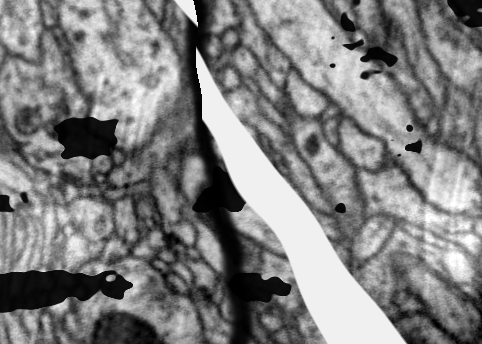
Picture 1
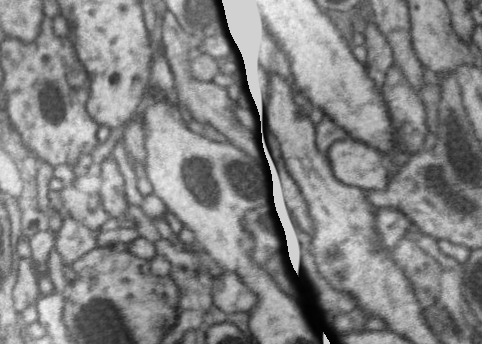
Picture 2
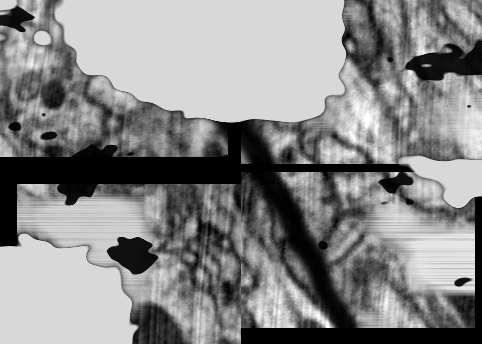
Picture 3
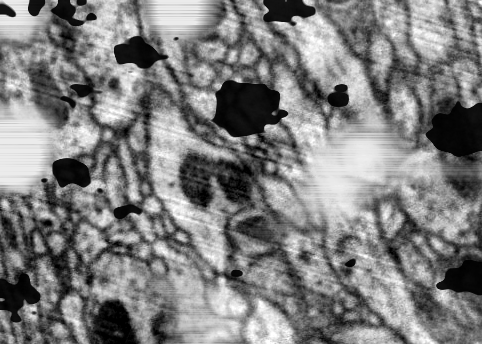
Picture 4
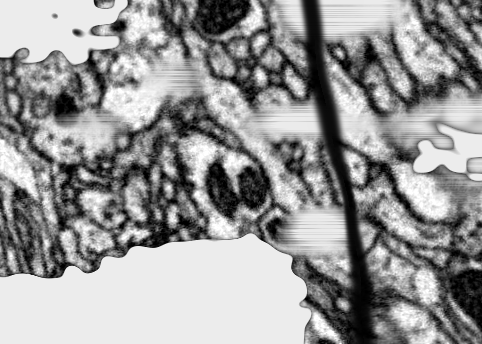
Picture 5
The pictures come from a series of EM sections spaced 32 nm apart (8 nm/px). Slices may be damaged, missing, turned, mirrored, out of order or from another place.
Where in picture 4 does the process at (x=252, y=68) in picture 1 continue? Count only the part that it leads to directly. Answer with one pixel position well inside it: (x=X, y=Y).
(x=251, y=54)

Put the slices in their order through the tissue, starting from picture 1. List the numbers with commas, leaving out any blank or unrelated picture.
1, 3, 5, 2, 4

